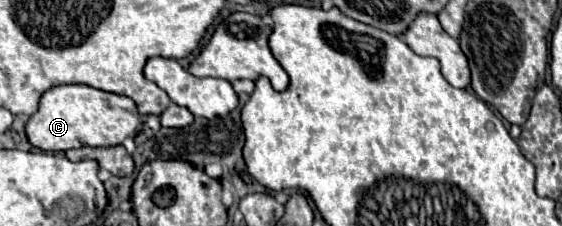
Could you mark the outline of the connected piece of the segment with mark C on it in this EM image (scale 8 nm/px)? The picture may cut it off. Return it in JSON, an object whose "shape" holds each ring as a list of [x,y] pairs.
{"shape":[[[59,85],[43,93],[37,113],[29,119],[25,133],[29,143],[43,151],[61,153],[73,147],[113,147],[125,137],[135,137],[143,123],[133,99],[89,85]]]}

